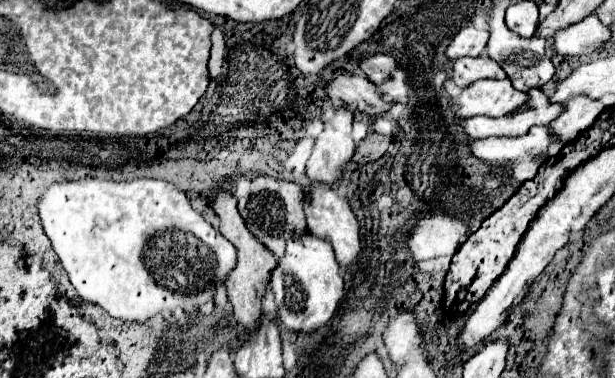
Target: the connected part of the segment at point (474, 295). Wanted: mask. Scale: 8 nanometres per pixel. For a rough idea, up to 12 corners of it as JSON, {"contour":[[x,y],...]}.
{"contour":[[554,173],[526,181],[452,259],[446,313],[482,299],[514,257]]}

